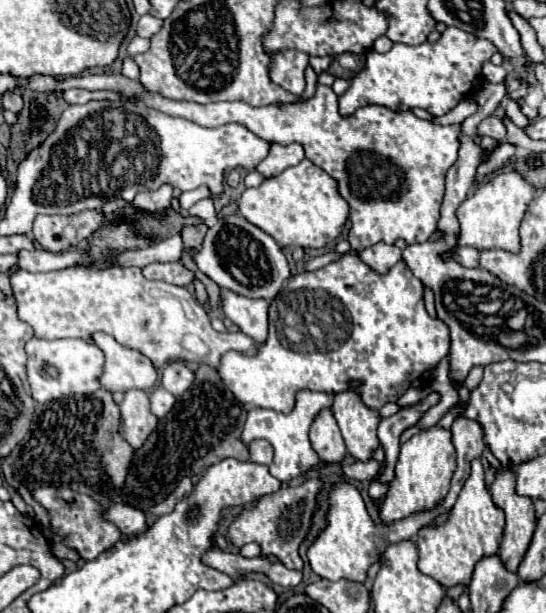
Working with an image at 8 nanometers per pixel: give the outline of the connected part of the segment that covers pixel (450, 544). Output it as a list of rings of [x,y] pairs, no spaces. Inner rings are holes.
[[[473,459],[471,477],[465,481],[457,497],[457,503],[449,511],[445,523],[437,527],[421,527],[415,535],[415,543],[419,549],[419,571],[439,581],[445,589],[459,583],[467,585],[477,561],[485,555],[497,553],[503,527],[505,527],[505,515],[493,503],[487,491],[483,465],[479,459]]]

